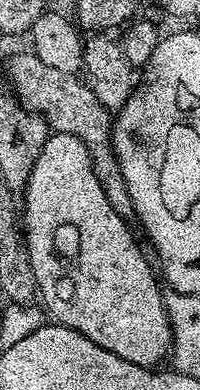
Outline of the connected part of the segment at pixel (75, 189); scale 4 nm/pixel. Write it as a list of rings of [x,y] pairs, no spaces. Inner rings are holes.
[[[69,133],[48,134],[43,152],[31,170],[25,198],[27,208],[24,206],[21,211],[25,242],[35,274],[37,295],[46,314],[50,318],[52,315],[56,324],[89,337],[89,341],[101,345],[101,349],[109,349],[109,353],[117,353],[117,357],[133,365],[158,368],[159,362],[162,359],[164,362],[171,354],[171,322],[167,306],[163,304],[164,292],[159,291],[160,280],[153,270],[152,260],[143,256],[131,232],[132,224],[120,217],[109,197],[105,197],[91,154],[77,137]]]

